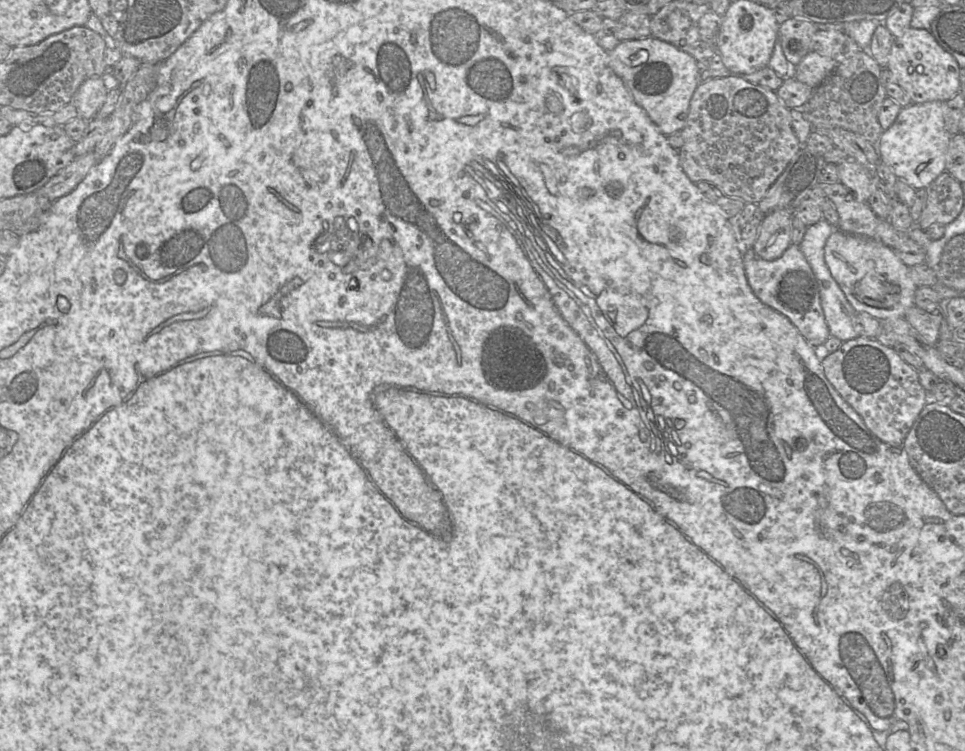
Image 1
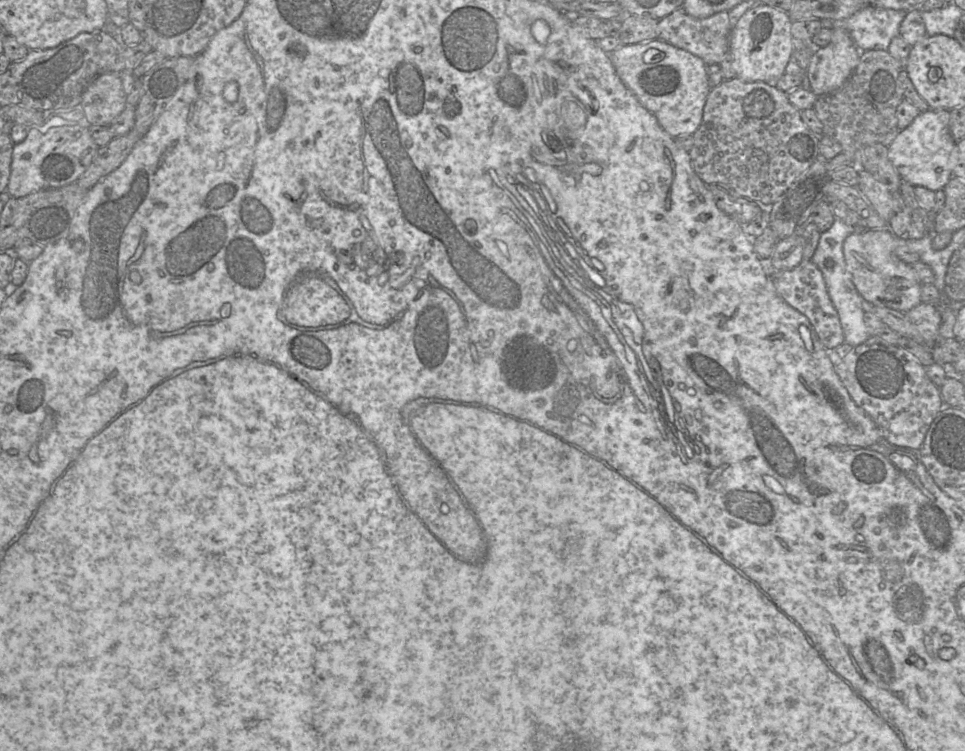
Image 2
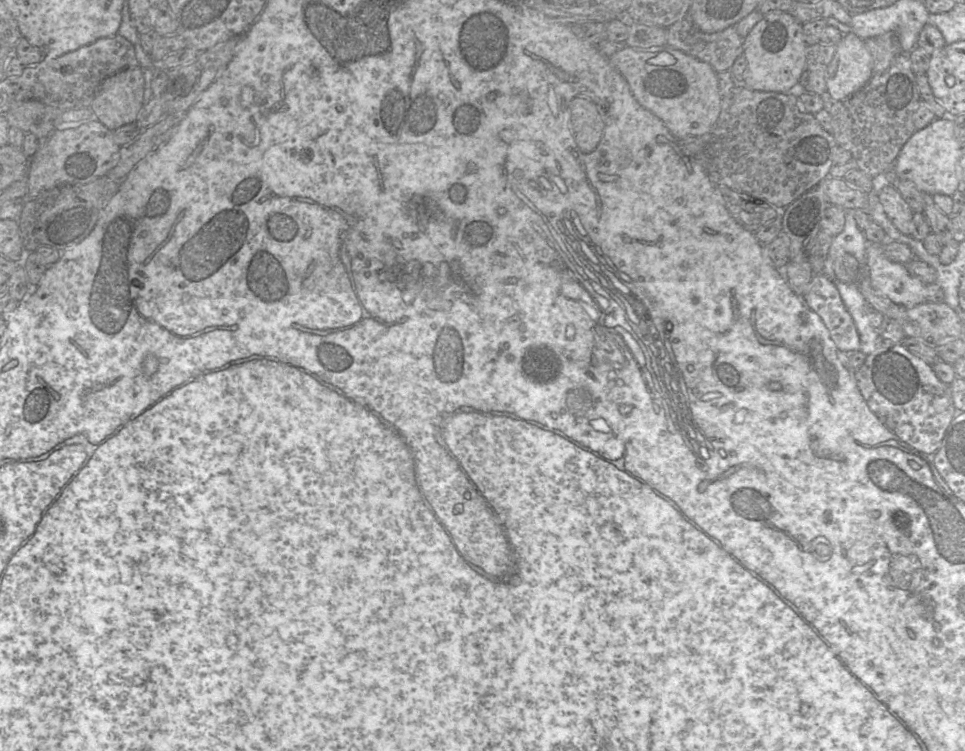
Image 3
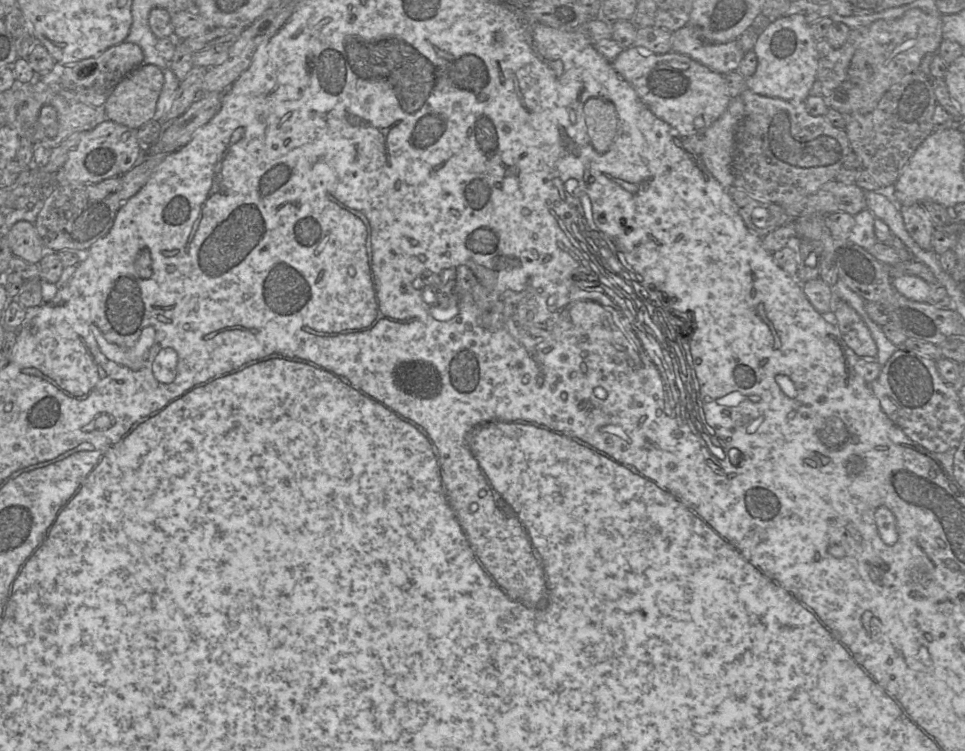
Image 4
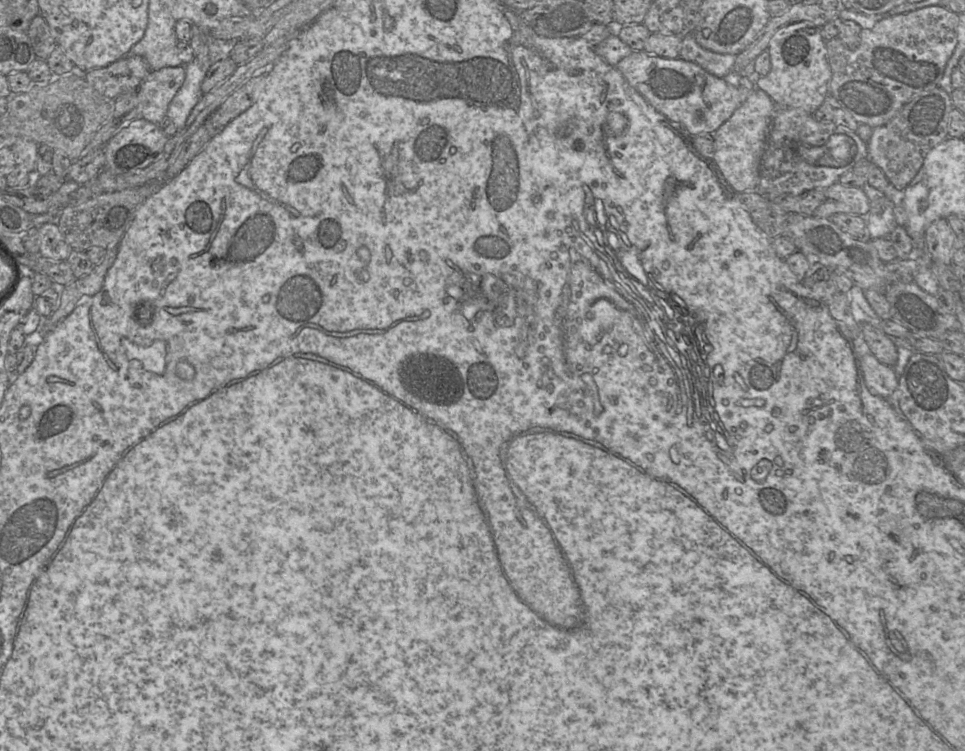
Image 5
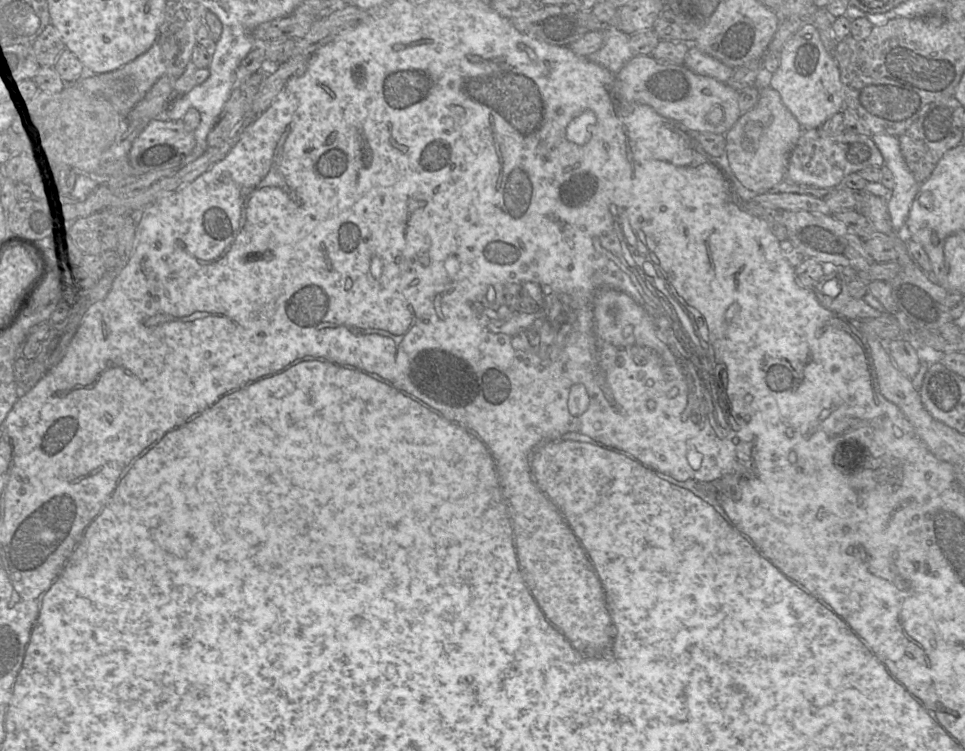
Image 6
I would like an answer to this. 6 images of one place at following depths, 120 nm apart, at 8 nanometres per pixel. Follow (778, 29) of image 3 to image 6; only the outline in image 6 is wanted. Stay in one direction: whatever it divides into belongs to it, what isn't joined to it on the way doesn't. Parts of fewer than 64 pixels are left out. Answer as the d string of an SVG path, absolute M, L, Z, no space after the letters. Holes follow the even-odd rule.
M812 24L803 25L780 50L780 63L772 73L769 86L779 92L784 105L804 129L817 129L833 115L845 108L845 95L836 61L825 47L819 30Z

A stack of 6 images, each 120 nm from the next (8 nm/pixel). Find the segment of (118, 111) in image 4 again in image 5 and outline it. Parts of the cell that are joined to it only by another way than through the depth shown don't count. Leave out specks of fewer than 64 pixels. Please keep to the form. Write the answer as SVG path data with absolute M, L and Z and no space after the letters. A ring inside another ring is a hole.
M184 66L150 71L137 89L139 118L160 124L165 119L169 104L184 80Z

